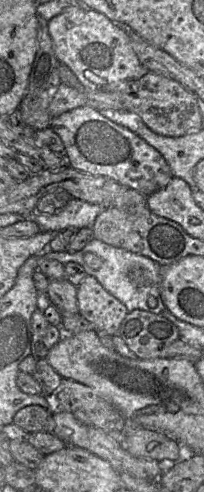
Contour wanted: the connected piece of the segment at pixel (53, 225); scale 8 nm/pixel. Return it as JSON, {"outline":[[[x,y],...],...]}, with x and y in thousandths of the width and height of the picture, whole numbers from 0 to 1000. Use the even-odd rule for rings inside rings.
{"outline":[[[353,400],[304,425],[260,435],[162,433],[152,441],[201,472],[299,472],[328,463],[451,461],[515,423],[520,419]]]}

